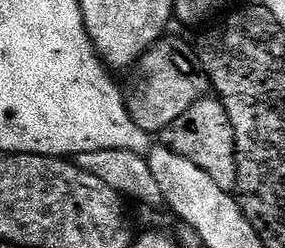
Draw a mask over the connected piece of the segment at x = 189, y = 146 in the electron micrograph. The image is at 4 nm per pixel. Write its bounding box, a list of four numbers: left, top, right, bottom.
[163,96,239,191]

